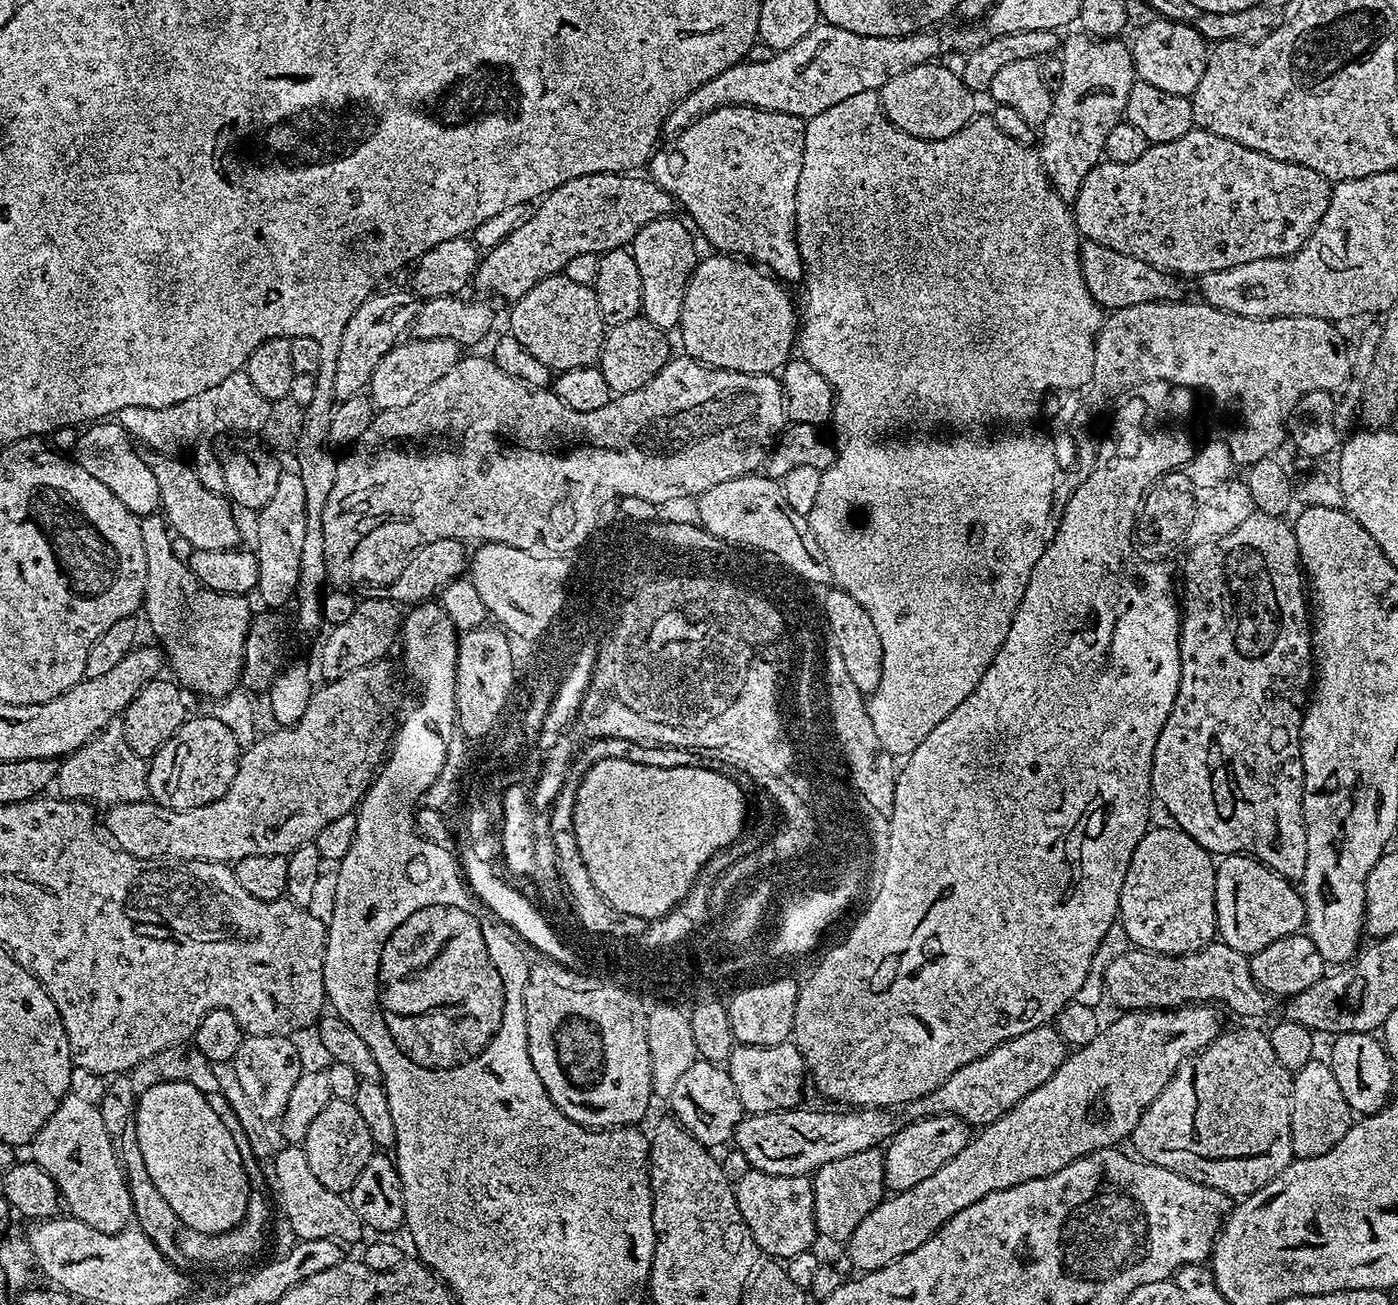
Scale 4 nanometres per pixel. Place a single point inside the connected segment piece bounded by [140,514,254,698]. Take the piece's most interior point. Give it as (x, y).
(201, 632)

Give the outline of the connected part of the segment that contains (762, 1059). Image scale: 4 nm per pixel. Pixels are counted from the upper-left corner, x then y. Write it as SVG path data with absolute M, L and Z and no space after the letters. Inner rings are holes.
M795 1043L765 1048L736 1044L728 1056L726 1067L745 1113L776 1112L779 1108L794 1108L801 1103L804 1080L806 1084L806 1069L802 1054L796 1049Z

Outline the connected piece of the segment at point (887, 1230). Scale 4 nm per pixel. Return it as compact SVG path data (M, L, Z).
M1201 1002L1171 1010L1128 1010L1120 1014L1120 1017L1109 1028L1107 1025L1098 1033L1094 1038L1094 1042L1075 1049L1071 1055L1064 1059L1062 1066L1058 1066L1055 1074L1050 1078L1046 1078L1046 1082L1042 1082L1042 1086L1038 1086L1038 1090L1026 1094L1026 1098L1022 1098L1022 1102L1018 1102L1018 1106L1011 1108L1010 1111L1002 1118L998 1118L993 1124L981 1127L979 1129L980 1136L973 1135L969 1139L967 1146L957 1156L950 1158L950 1162L946 1162L946 1166L942 1166L942 1170L934 1170L934 1174L930 1174L930 1178L925 1178L923 1182L918 1182L918 1186L910 1186L910 1190L902 1190L901 1192L889 1195L878 1207L870 1210L870 1214L866 1214L866 1218L862 1218L862 1222L858 1222L854 1232L847 1238L846 1247L848 1247L849 1262L861 1273L878 1270L882 1266L902 1258L902 1254L906 1254L910 1250L918 1250L918 1246L922 1246L922 1242L926 1242L926 1238L933 1236L945 1222L950 1218L954 1218L954 1214L958 1214L958 1210L966 1210L966 1206L986 1198L986 1194L997 1192L998 1190L1006 1190L1010 1186L1018 1186L1022 1182L1030 1182L1034 1178L1046 1178L1050 1174L1062 1170L1062 1166L1070 1166L1070 1162L1074 1162L1086 1154L1097 1152L1103 1148L1115 1148L1121 1143L1119 1140L1127 1141L1131 1137L1138 1118L1142 1118L1142 1114L1148 1109L1150 1102L1154 1102L1154 1098L1158 1098L1158 1094L1162 1094L1166 1082L1170 1082L1170 1078L1176 1073L1181 1062L1187 1056L1191 1056L1192 1053L1205 1048L1214 1037L1220 1035L1222 1025L1220 1025L1220 1016L1215 1010L1217 1011L1211 1003Z

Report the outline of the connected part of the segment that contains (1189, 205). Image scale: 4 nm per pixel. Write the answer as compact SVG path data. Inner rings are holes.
M1193 126L1182 138L1174 138L1174 142L1149 146L1136 162L1095 164L1090 174L1082 178L1074 215L1076 229L1084 240L1110 246L1110 250L1138 258L1162 272L1195 278L1214 270L1242 266L1242 262L1294 255L1310 238L1322 214L1326 214L1331 193L1332 184L1318 170L1270 158L1230 138Z

